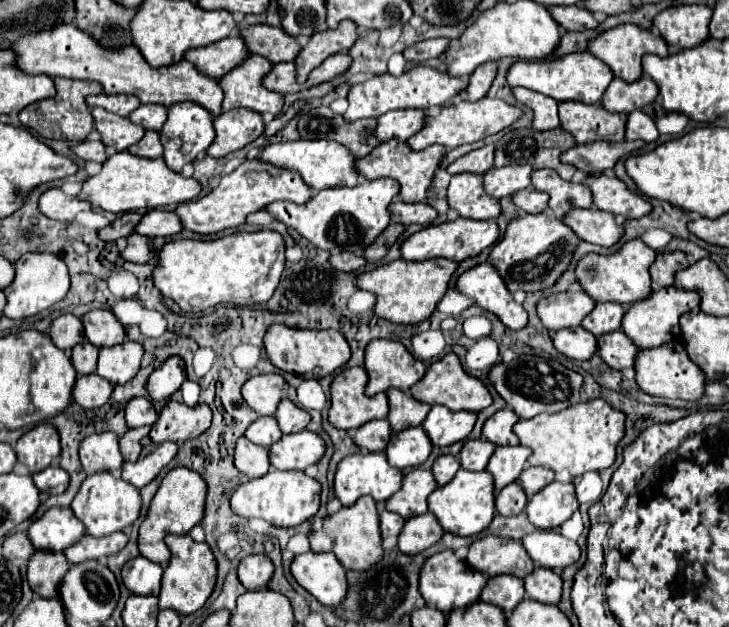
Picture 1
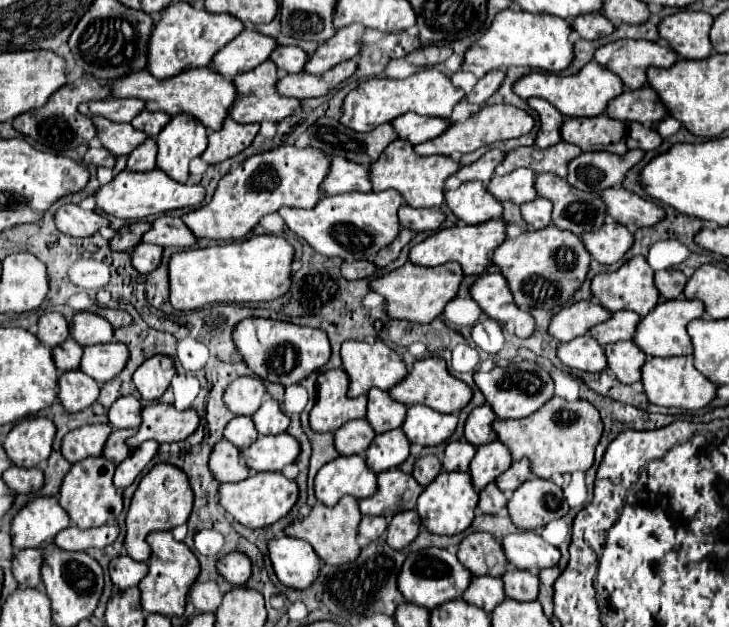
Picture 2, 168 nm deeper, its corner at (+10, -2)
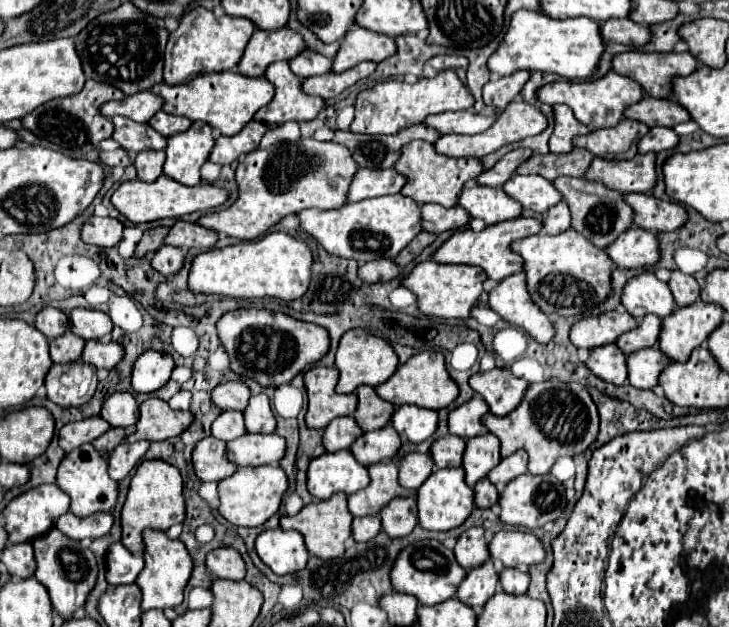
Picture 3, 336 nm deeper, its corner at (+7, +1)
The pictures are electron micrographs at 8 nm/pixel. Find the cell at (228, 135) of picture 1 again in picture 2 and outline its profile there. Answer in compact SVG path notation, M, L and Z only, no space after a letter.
M226 117L220 131L210 131L208 149L200 157L210 165L222 163L222 161L238 155L240 151L244 151L256 137L258 129L260 129L258 123L242 125L242 123L236 123L230 117Z

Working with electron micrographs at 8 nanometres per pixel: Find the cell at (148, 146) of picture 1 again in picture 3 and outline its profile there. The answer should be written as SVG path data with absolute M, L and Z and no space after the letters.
M145 150L139 152L135 158L137 178L143 182L155 182L163 174L165 152L163 150Z

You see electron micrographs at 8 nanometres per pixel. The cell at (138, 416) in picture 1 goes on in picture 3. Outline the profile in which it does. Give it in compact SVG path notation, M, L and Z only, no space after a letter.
M115 392L111 394L101 408L101 416L111 424L111 426L133 426L139 420L139 404L129 392Z

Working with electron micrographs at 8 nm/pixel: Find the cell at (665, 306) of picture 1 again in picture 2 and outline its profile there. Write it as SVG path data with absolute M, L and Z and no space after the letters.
M678 297L674 301L660 299L658 305L638 321L638 329L634 331L632 341L646 353L646 355L656 355L656 357L670 357L670 355L690 355L692 353L692 343L686 333L686 325L692 319L698 319L704 315L704 305L702 301L696 299L684 299Z

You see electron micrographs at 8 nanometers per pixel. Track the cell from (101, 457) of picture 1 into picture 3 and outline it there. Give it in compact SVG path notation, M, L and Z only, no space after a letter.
M91 416L91 418L79 420L79 422L69 422L59 430L59 446L65 452L71 452L71 450L79 448L81 444L93 442L109 428L111 428L109 422L105 422L101 416Z

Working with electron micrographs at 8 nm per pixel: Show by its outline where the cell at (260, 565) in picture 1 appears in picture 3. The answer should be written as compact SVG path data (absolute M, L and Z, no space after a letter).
M231 546L215 548L207 554L207 570L213 572L217 578L229 578L229 580L243 580L245 578L245 562L241 554Z

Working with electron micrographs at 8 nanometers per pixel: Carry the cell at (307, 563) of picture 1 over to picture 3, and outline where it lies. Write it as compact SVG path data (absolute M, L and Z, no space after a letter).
M271 528L255 538L255 552L275 574L293 574L305 568L309 552L295 530Z

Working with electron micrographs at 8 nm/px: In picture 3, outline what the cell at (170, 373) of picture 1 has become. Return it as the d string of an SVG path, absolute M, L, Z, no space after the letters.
M155 350L143 352L133 366L131 386L135 392L155 392L167 384L173 368L175 364L169 354Z

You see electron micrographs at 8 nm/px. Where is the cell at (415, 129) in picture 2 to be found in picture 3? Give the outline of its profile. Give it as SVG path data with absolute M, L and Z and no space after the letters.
M465 110L465 112L443 112L429 116L425 124L439 130L441 134L481 134L489 126L493 126L495 120L497 120L495 114L483 116L477 114L475 110Z

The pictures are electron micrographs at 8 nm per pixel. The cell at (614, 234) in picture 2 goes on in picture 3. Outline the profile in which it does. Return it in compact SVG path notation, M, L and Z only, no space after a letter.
M631 226L625 234L621 234L609 248L609 258L619 268L643 268L651 270L659 262L659 246L657 246L657 234L649 230L641 230L637 226Z

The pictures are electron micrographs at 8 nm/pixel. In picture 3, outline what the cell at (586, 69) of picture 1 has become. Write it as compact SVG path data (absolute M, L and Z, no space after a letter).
M609 72L607 76L599 78L599 80L581 80L581 82L571 82L571 80L561 80L561 82L553 82L553 84L547 84L539 90L539 100L543 104L565 104L573 110L573 114L577 116L579 122L583 122L585 126L591 124L591 130L599 130L599 128L613 128L619 124L619 120L623 120L625 116L625 110L631 106L631 104L637 104L645 92L643 88L627 78L627 76L621 76L617 72Z

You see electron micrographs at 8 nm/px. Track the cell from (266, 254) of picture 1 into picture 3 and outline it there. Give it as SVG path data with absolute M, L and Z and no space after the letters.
M271 232L259 240L239 242L227 248L201 252L189 272L189 288L203 294L219 294L229 298L301 298L311 282L311 248L285 232Z

